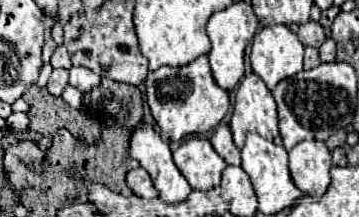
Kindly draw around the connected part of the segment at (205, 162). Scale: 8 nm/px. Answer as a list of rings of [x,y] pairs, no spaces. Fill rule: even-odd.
[[[201,136],[185,140],[173,152],[173,160],[195,190],[211,190],[219,186],[221,172],[227,166],[225,160],[213,150],[211,142]]]

